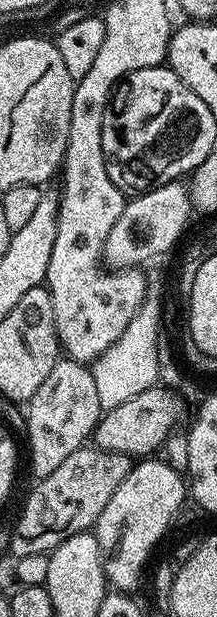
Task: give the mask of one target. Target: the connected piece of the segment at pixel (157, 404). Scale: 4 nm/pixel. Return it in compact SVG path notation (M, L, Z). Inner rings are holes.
M154 385L141 391L139 395L121 403L121 405L106 410L92 433L94 446L109 450L110 453L124 453L130 457L147 457L155 449L160 450L169 434L187 413L187 405L176 390L162 385Z

